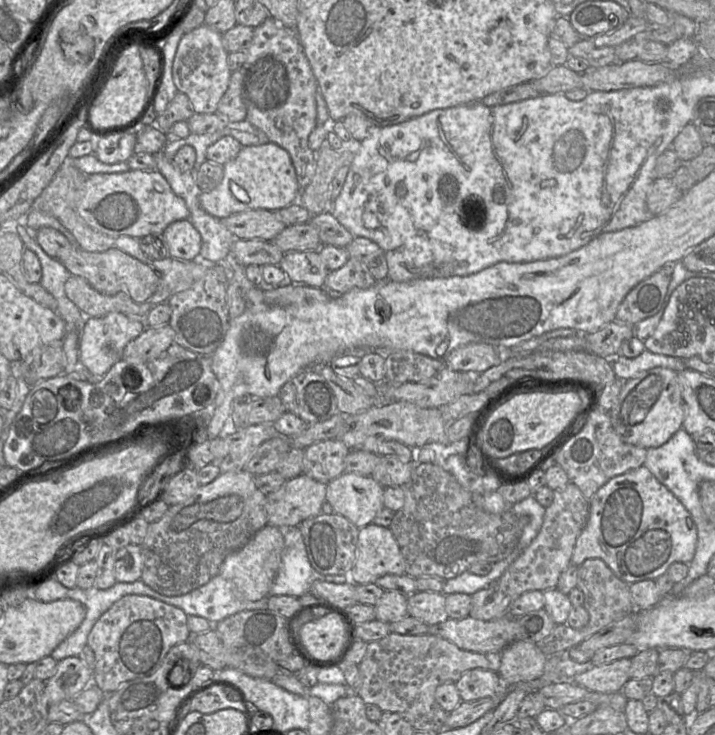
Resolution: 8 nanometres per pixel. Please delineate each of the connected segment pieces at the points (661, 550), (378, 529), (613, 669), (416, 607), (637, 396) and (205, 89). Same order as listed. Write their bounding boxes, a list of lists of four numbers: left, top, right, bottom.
[[571,466,697,585],[350,523,405,585],[570,658,631,693],[407,591,446,625],[608,367,684,449],[172,24,231,113]]

